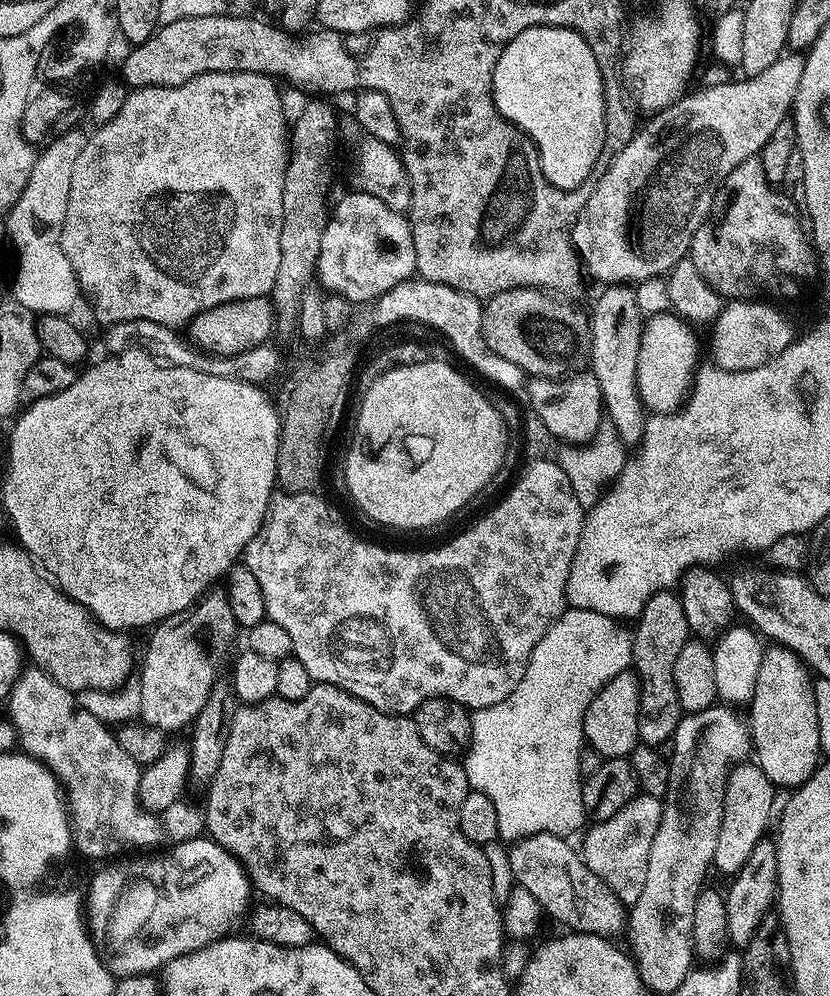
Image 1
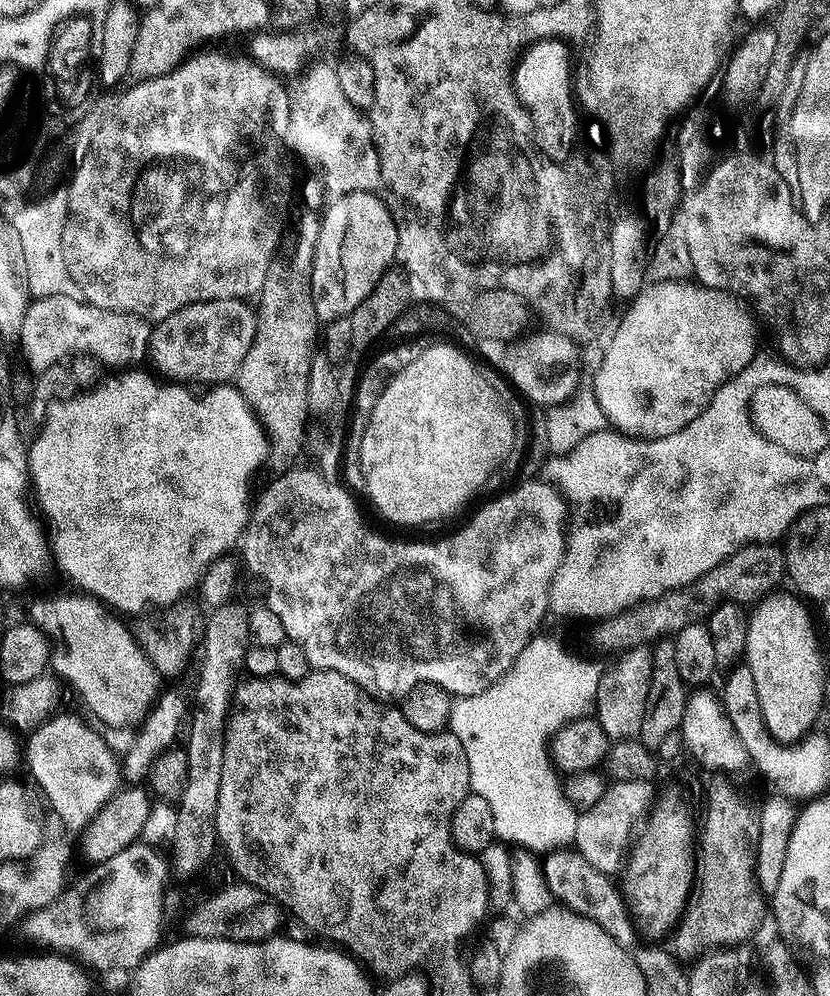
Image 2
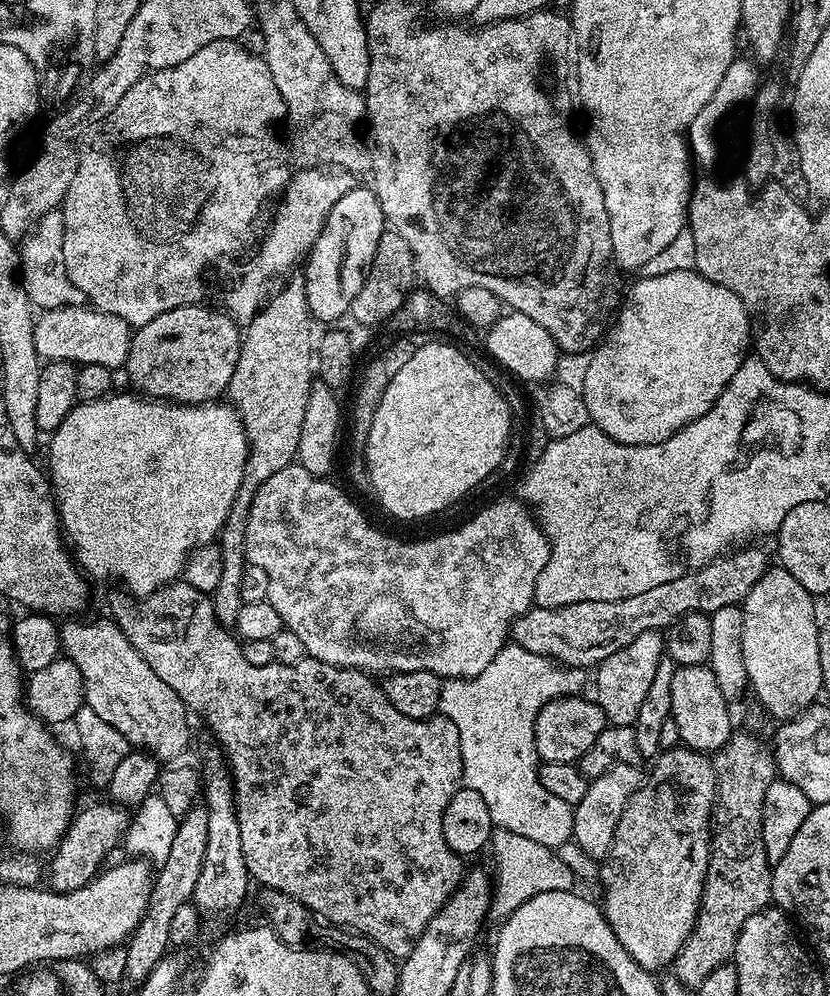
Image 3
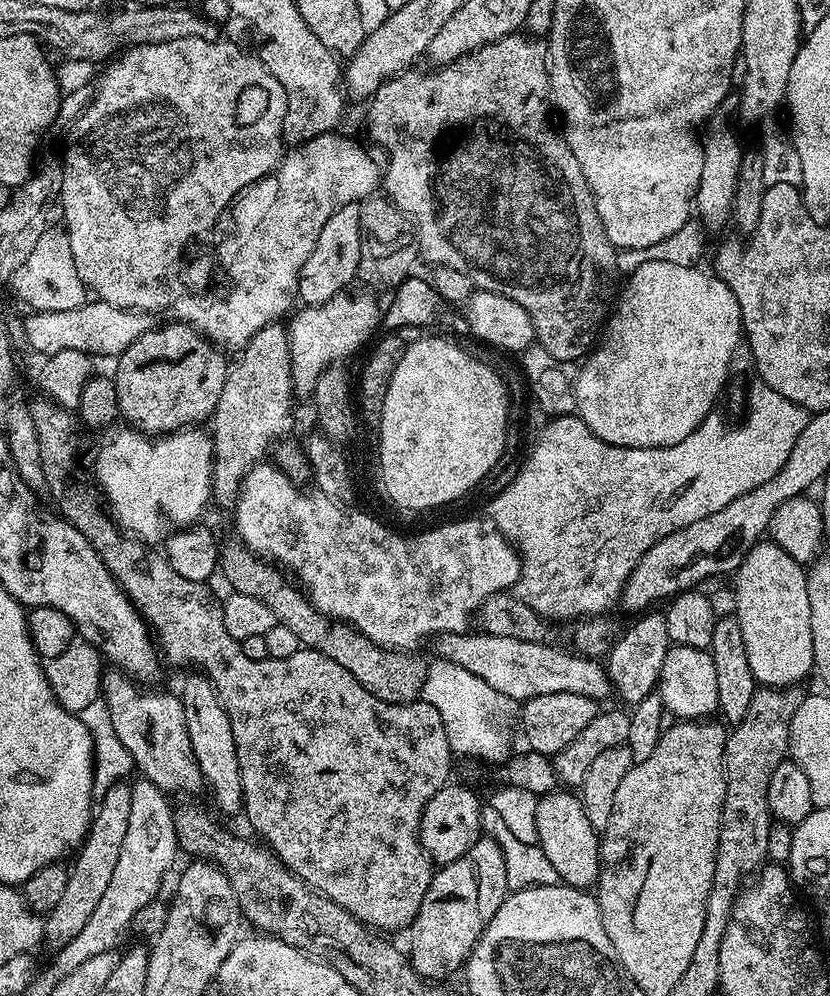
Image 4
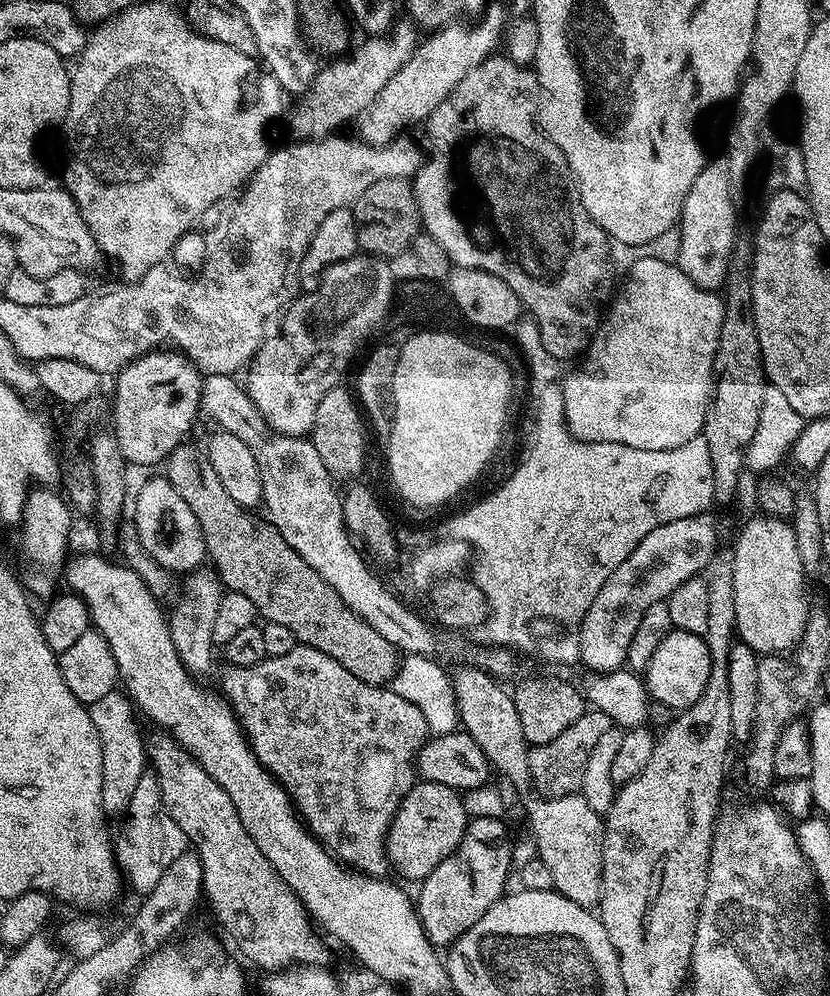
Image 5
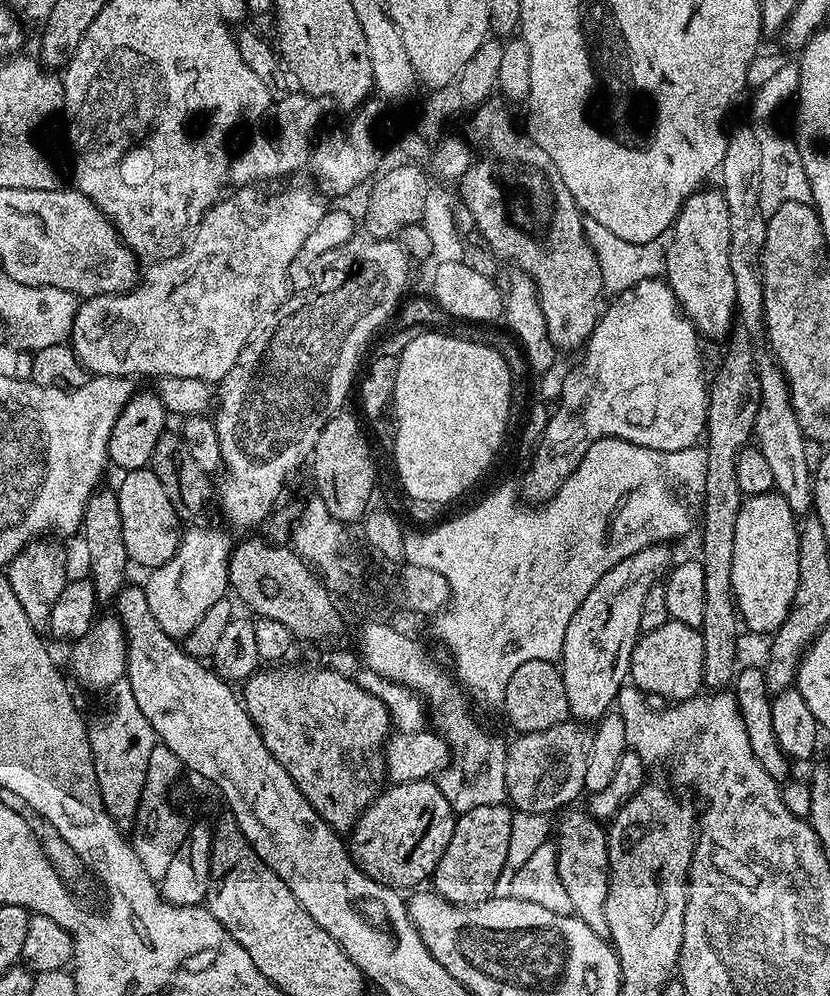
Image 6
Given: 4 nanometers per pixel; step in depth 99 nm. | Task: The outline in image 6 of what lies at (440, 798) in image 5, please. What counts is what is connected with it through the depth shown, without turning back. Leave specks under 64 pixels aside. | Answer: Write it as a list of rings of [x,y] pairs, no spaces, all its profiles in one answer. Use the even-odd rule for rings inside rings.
[[[432,780],[392,784],[379,796],[380,793],[352,828],[352,860],[379,884],[397,890],[415,889],[431,877],[442,854],[446,854],[457,813],[452,811],[450,802],[446,802],[446,794],[442,794],[439,783]]]

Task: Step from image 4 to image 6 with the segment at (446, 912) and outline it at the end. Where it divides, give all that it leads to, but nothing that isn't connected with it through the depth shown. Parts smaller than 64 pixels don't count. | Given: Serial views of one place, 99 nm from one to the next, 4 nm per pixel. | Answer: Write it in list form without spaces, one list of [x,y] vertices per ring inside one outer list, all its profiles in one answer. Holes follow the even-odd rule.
[[[507,803],[494,806],[474,806],[474,810],[459,813],[454,826],[454,834],[450,834],[450,846],[446,846],[446,854],[438,862],[431,874],[431,887],[442,898],[451,904],[480,904],[493,897],[494,882],[498,882],[498,874],[502,874],[502,866],[506,866],[506,854],[510,850],[510,830],[512,829],[513,809]]]

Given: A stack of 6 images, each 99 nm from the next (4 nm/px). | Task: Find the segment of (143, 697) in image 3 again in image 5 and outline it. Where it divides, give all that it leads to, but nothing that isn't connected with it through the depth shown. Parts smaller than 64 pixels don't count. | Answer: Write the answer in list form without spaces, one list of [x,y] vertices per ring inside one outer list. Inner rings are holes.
[[[156,735],[160,736],[147,737],[146,760],[158,782],[158,790],[162,794],[162,806],[166,814],[174,818],[178,830],[182,830],[182,834],[188,837],[194,845],[196,855],[200,857],[204,871],[202,892],[206,897],[206,904],[208,900],[209,906],[212,907],[217,922],[236,939],[241,954],[250,963],[257,964],[260,968],[268,968],[264,970],[327,965],[328,948],[312,930],[313,925],[310,923],[308,911],[292,893],[290,886],[282,882],[274,866],[266,862],[266,854],[262,854],[262,850],[254,846],[254,838],[246,834],[246,826],[242,826],[242,818],[238,818],[238,810],[234,810],[234,802],[230,802],[230,794],[226,794],[226,790],[222,790],[222,786],[218,786],[218,782],[214,782],[214,778],[210,778],[206,770],[202,770],[199,762],[173,736]]]

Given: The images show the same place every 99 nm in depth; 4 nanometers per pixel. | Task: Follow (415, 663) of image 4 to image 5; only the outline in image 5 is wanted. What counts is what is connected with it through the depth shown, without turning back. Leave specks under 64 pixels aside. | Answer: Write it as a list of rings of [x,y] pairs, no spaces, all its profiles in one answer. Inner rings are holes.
[[[192,442],[178,445],[164,461],[162,475],[182,494],[194,518],[198,518],[207,559],[210,564],[212,560],[211,567],[227,591],[246,594],[267,623],[287,626],[300,644],[330,654],[330,658],[346,666],[354,678],[377,686],[391,681],[402,664],[401,653],[386,642],[374,626],[358,618],[313,568],[306,566],[273,524],[264,518],[255,520],[249,509],[238,506],[238,502],[226,494],[226,486],[222,486],[218,474],[214,474],[214,466],[210,466],[201,449],[199,452]]]

